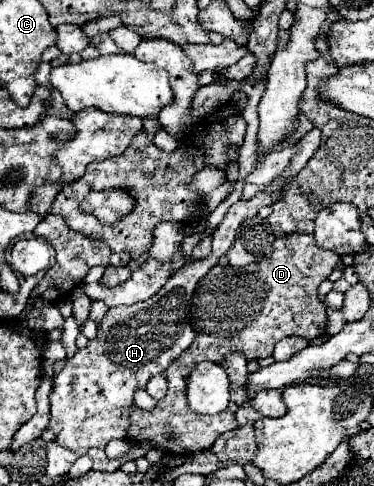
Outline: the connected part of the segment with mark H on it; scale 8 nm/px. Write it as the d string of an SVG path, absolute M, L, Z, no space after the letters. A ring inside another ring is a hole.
M312 128L298 140L298 152L292 156L290 166L274 178L266 190L260 190L250 200L240 200L230 206L220 226L214 230L212 254L202 260L192 260L178 272L174 272L168 282L144 302L132 306L114 306L106 312L104 320L98 324L98 336L88 342L86 348L78 350L70 358L64 370L54 378L54 388L50 392L50 422L48 428L56 434L56 442L66 446L76 456L88 454L90 448L104 450L110 440L124 440L130 426L130 408L134 406L134 390L144 388L152 376L162 374L170 362L174 362L196 338L190 326L190 302L196 282L208 274L212 266L218 264L220 256L226 254L234 242L236 230L242 220L258 214L262 206L270 206L282 198L290 182L306 166L308 158L320 146L320 130ZM282 180L282 184L278 184Z

